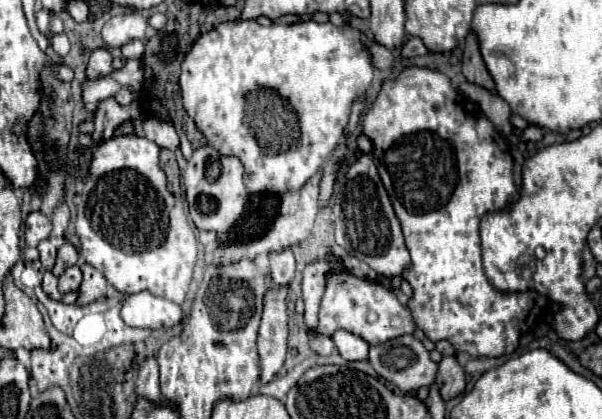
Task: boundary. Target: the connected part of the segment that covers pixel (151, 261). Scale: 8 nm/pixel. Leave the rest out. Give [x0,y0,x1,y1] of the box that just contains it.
[75,136,197,304]

